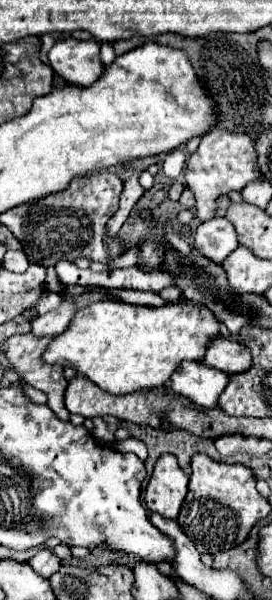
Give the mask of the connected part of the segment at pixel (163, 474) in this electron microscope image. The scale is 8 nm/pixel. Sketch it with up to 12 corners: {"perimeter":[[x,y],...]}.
{"perimeter":[[170,455],[158,457],[146,507],[176,519],[188,477]]}

